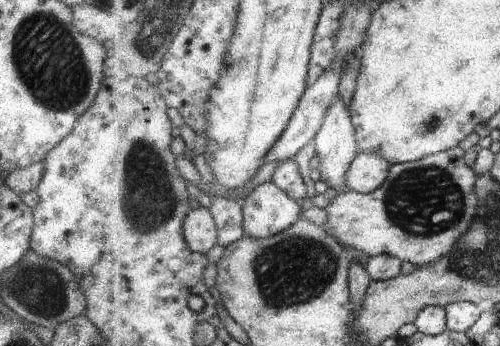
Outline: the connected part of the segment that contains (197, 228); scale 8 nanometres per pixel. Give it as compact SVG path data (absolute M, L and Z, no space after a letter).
M206 207L191 209L184 221L184 234L192 250L208 254L219 244L219 228L215 217Z

